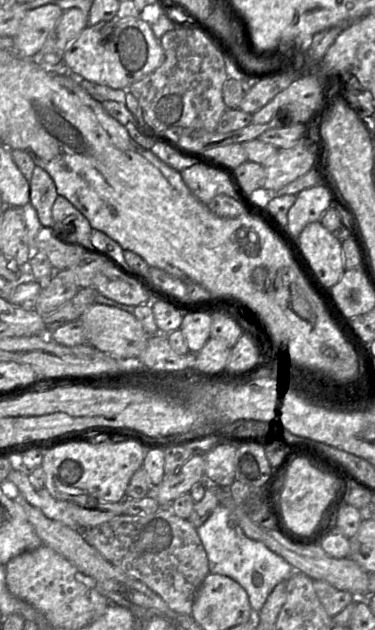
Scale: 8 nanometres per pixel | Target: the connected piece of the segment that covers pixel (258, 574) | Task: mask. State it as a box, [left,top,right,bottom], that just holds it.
[196,505,296,613]

